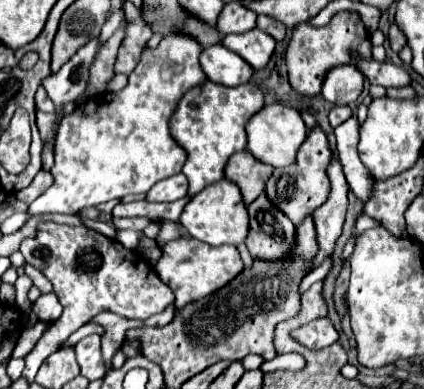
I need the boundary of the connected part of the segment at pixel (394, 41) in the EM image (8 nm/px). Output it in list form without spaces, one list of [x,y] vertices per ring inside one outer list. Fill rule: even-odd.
[[[396,23],[390,25],[390,35],[388,35],[388,39],[390,39],[390,47],[392,47],[396,53],[398,53],[398,51],[402,49],[402,45],[406,43],[406,37],[404,37],[404,33],[400,33],[400,29],[398,29]]]

